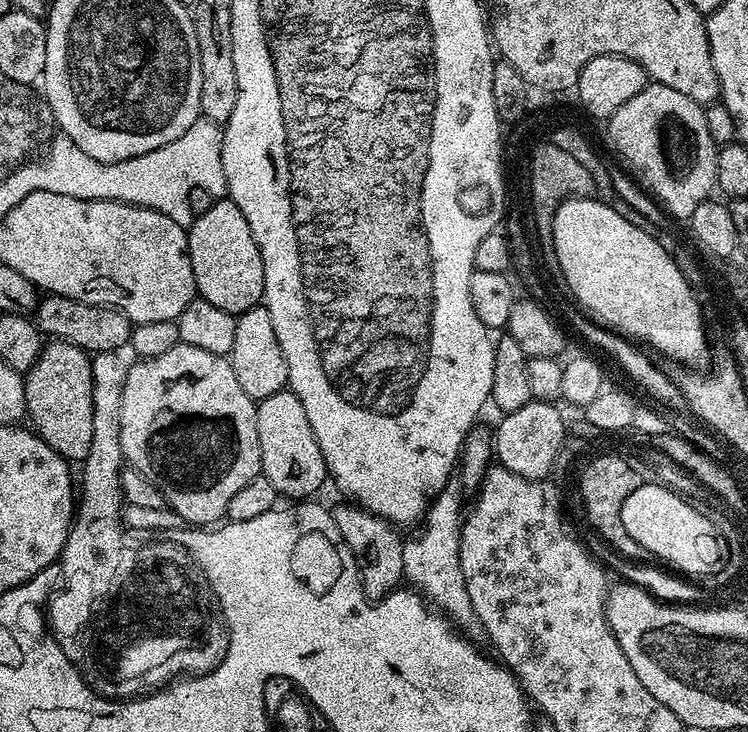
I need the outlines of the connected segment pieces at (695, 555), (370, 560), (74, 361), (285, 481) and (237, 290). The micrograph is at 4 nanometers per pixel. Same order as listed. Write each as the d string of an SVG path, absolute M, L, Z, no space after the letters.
M641 486L626 498L622 506L622 526L626 526L626 534L634 538L648 551L649 557L657 556L668 564L673 564L677 573L690 578L693 572L712 572L716 564L720 564L720 540L716 540L716 532L708 528L708 520L700 520L696 512L692 512L692 503L685 497L675 493L671 488Z
M343 502L337 508L331 509L334 522L340 533L344 535L346 546L356 560L360 569L360 585L364 597L370 602L384 602L391 597L404 580L404 567L402 566L402 550L404 540L399 536L397 529L388 520L368 512L351 502Z
M53 339L45 343L40 350L40 357L34 362L34 366L24 376L24 397L26 398L26 416L34 425L35 431L42 437L46 443L58 454L62 454L64 459L69 462L83 462L86 454L90 454L90 438L94 438L94 398L92 397L92 356L84 349L74 346L69 340Z
M290 390L270 394L270 398L259 401L256 405L256 425L258 426L258 442L260 443L260 471L267 480L274 482L274 490L281 497L289 496L289 501L304 502L312 496L324 480L329 479L328 467L322 458L322 450L318 446L318 438L314 438L314 430L310 430L310 418L306 418L306 410L302 402Z
M230 198L217 199L206 210L206 214L195 217L191 228L187 229L188 253L194 270L194 282L199 299L212 303L237 317L240 313L257 307L264 299L264 267L262 254L258 250L258 242L254 242L254 234L250 234L250 226L243 216L242 210Z

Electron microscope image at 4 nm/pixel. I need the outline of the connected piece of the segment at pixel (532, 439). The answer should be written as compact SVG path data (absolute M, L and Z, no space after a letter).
M533 399L532 403L522 406L522 410L507 413L504 421L495 425L494 456L499 467L531 480L542 480L553 475L555 459L566 437L564 420L556 406L552 402Z

